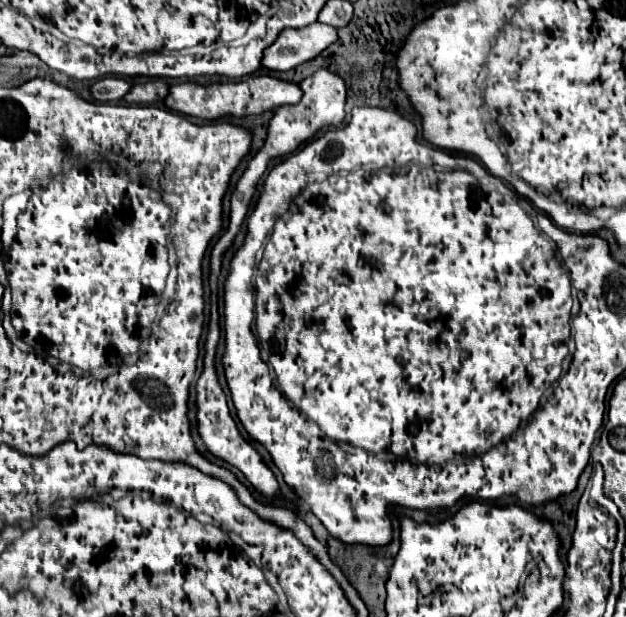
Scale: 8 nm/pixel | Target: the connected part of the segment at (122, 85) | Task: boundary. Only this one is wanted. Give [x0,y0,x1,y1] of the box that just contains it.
[91,76,131,102]

